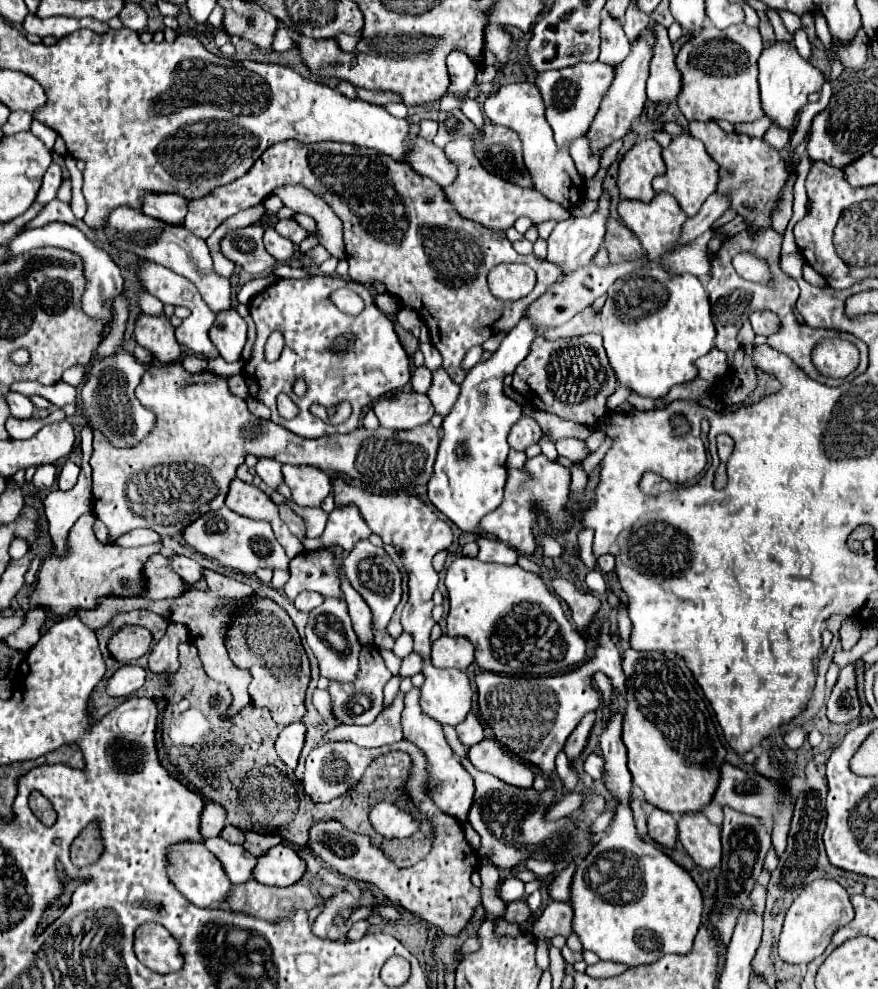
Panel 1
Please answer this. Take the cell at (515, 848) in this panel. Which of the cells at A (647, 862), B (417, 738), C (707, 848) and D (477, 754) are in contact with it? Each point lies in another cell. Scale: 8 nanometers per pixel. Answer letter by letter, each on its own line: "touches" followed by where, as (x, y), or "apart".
A: touches (587, 854)
B: touches (473, 785)
C: apart
D: touches (496, 776)

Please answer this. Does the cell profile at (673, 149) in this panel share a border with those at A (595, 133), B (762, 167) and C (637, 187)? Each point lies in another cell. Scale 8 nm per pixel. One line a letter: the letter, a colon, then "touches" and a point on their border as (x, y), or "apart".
A: apart
B: touches (709, 155)
C: touches (659, 174)

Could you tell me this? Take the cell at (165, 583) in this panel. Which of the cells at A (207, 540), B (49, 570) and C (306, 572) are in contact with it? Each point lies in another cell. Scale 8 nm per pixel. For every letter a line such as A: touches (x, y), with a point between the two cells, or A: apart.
A: apart
B: touches (141, 570)
C: apart

